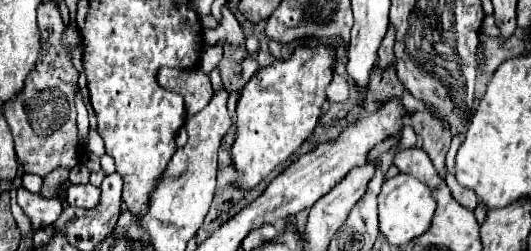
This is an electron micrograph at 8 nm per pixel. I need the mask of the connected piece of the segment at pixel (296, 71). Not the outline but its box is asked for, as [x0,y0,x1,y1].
[230,46,334,188]

